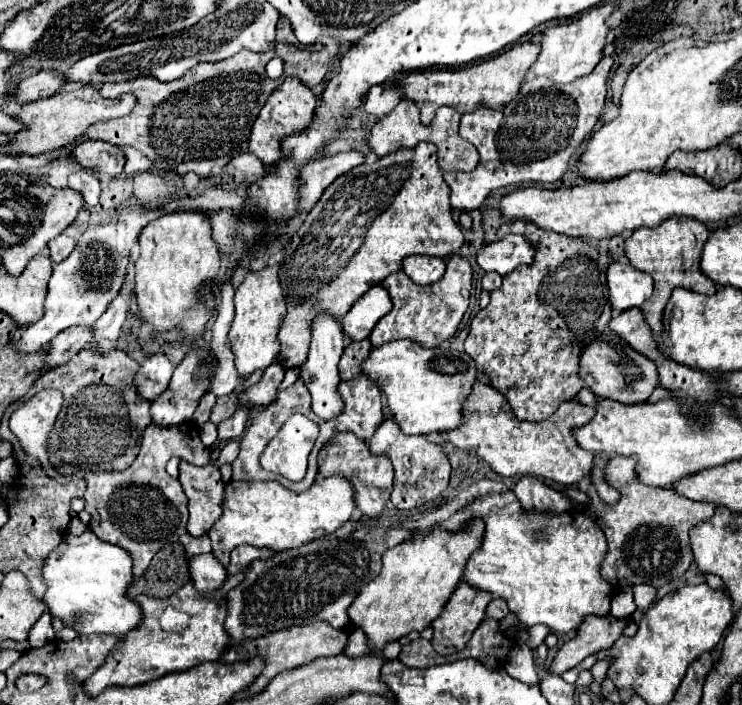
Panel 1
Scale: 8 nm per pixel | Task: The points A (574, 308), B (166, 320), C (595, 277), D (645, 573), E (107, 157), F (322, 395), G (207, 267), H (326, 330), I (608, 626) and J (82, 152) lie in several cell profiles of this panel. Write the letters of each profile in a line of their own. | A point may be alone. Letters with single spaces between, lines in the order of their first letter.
A C
B G
D
E J
F H
I

